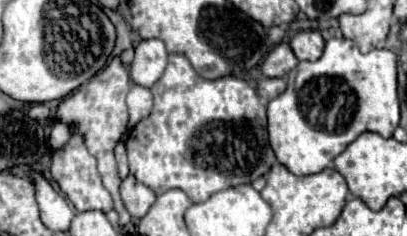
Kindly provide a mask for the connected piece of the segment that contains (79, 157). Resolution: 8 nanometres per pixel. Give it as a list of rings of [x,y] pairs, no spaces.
[[[71,133],[69,143],[63,149],[57,149],[53,153],[53,163],[51,163],[51,175],[59,183],[61,191],[69,197],[69,201],[75,205],[77,211],[89,211],[89,209],[99,209],[103,213],[113,209],[113,201],[109,191],[103,187],[101,175],[97,171],[97,161],[95,157],[87,151],[85,139],[79,133]]]

